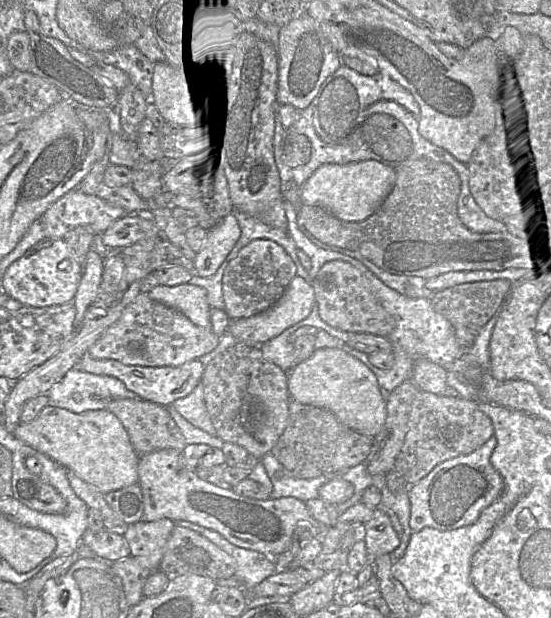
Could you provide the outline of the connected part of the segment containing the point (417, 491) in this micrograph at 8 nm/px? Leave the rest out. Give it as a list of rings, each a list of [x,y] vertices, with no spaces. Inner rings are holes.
[[[492,437],[476,451],[438,464],[426,477],[408,488],[412,533],[426,527],[447,531],[471,525],[498,499],[504,480],[490,463],[496,445],[496,439]]]

